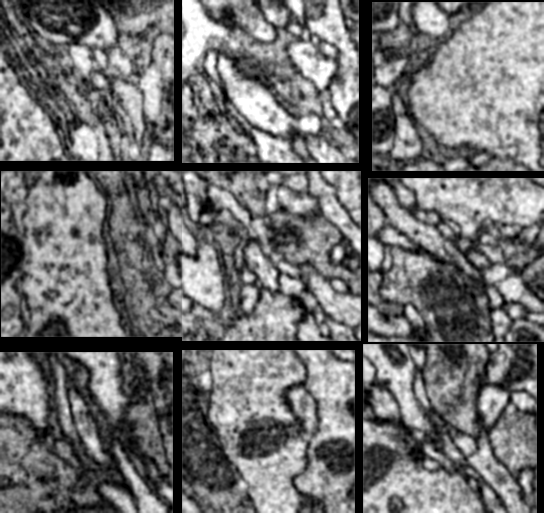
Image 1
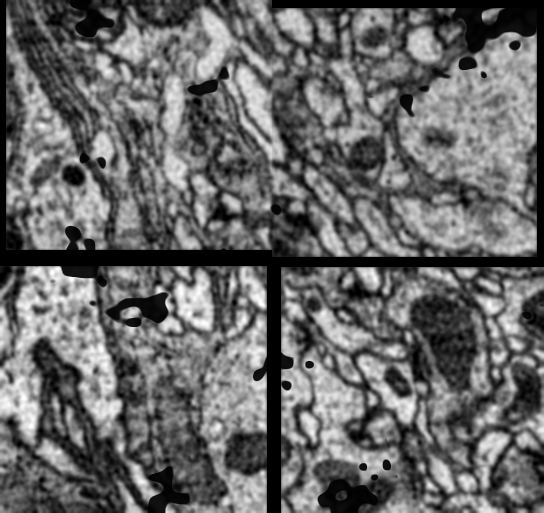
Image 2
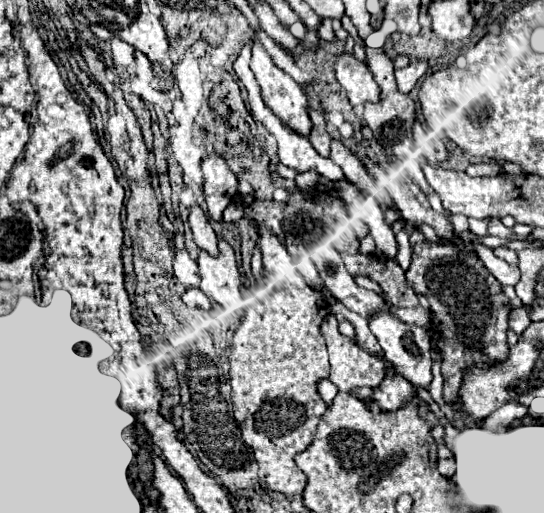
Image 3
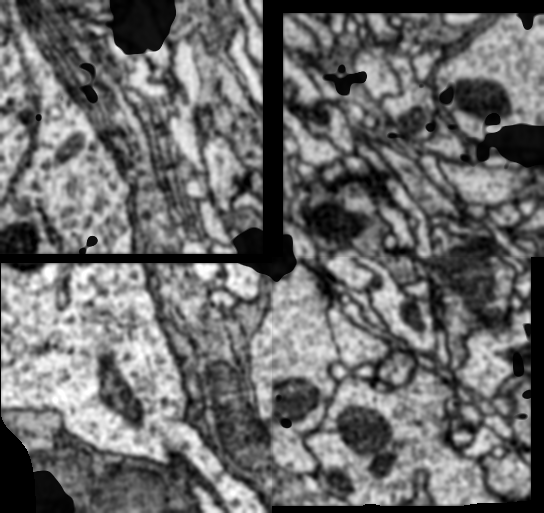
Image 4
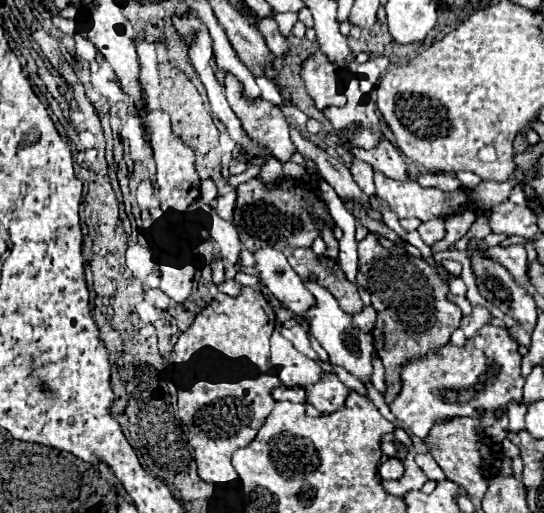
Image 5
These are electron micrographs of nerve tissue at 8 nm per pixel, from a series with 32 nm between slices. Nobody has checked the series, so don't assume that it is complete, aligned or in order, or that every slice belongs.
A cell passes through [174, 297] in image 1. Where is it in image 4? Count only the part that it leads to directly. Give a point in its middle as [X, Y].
[221, 298]

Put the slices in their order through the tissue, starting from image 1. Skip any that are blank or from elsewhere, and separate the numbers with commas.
1, 2, 3, 4, 5

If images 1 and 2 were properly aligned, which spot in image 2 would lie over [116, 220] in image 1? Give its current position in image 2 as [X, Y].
[120, 224]

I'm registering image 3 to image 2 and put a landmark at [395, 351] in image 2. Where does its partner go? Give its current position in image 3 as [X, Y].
[411, 318]

